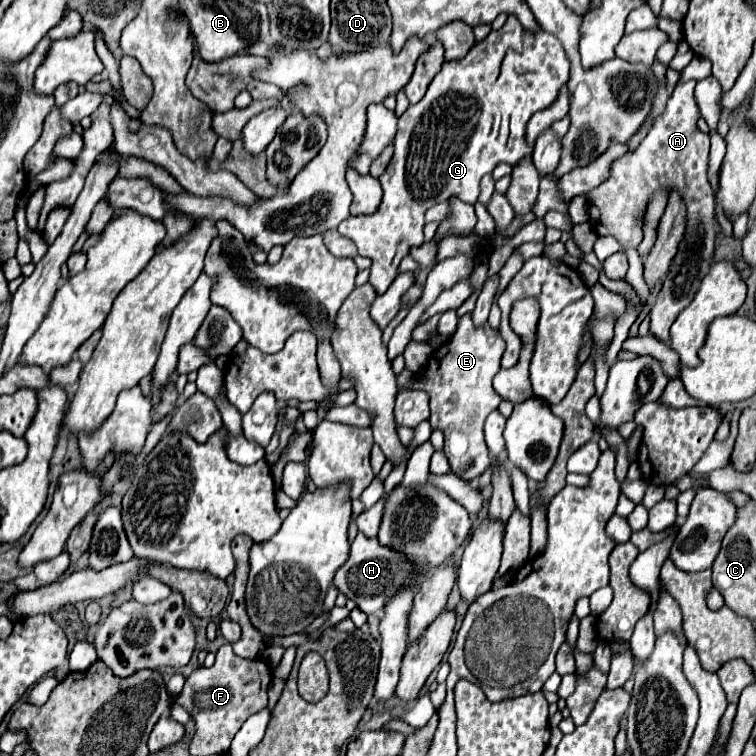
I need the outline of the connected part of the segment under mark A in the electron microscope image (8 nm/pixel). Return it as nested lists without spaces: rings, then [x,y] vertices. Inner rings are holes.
[[[696,80],[678,82],[674,92],[666,104],[666,110],[654,120],[652,130],[640,142],[640,146],[624,154],[620,160],[612,164],[610,178],[594,188],[588,194],[590,206],[590,222],[598,236],[614,236],[624,248],[636,248],[642,240],[642,228],[636,222],[636,212],[644,212],[650,196],[666,186],[668,190],[678,190],[688,206],[688,230],[684,240],[680,242],[678,254],[672,260],[670,272],[666,274],[656,304],[650,310],[650,328],[648,332],[662,342],[668,342],[668,330],[676,320],[678,312],[686,308],[696,294],[700,280],[708,274],[710,258],[714,254],[714,190],[706,180],[706,162],[710,150],[710,136],[702,134],[696,128],[696,120],[700,118],[696,102],[694,102],[694,86]]]

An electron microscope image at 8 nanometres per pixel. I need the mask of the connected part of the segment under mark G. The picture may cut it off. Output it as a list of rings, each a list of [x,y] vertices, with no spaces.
[[[510,16],[502,30],[490,32],[484,42],[474,44],[466,58],[458,62],[446,62],[430,82],[426,96],[418,104],[408,106],[408,110],[398,118],[394,156],[380,176],[384,190],[380,208],[372,216],[348,216],[338,226],[338,232],[356,244],[358,254],[372,260],[368,282],[372,284],[376,296],[382,296],[390,288],[400,272],[402,258],[408,256],[414,246],[424,242],[422,230],[428,208],[450,196],[456,196],[464,202],[476,202],[480,192],[478,184],[484,174],[492,172],[498,162],[516,166],[520,160],[532,154],[532,146],[526,142],[526,122],[534,112],[548,108],[556,100],[560,86],[568,82],[570,64],[564,56],[562,44],[554,36],[548,34],[544,38],[536,38],[532,48],[526,48],[522,40],[524,28],[514,16]]]

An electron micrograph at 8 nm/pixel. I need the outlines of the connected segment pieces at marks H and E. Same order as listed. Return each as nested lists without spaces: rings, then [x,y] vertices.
[[[358,534],[352,542],[350,558],[340,566],[332,584],[348,600],[354,600],[362,608],[364,614],[374,614],[384,608],[384,604],[392,598],[392,594],[396,594],[404,586],[404,580],[408,578],[410,578],[410,568],[404,556],[400,556],[398,552],[386,546],[380,546],[376,538],[366,538]]]
[[[466,314],[460,318],[458,330],[452,338],[432,352],[432,360],[428,360],[426,370],[406,386],[430,394],[432,428],[440,428],[444,432],[444,454],[448,458],[450,472],[462,480],[474,480],[490,466],[482,426],[486,416],[500,404],[500,396],[492,388],[492,378],[500,370],[502,354],[504,340],[500,338],[500,332],[492,330],[488,324],[484,328],[476,328],[470,314]]]

